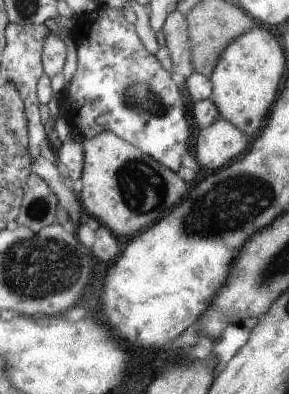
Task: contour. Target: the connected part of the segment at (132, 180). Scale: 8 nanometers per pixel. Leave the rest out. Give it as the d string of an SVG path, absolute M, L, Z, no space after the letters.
M112 131L85 138L81 146L84 166L80 205L86 216L95 218L115 236L131 236L143 228L150 228L161 218L161 212L179 204L187 188L175 172Z

